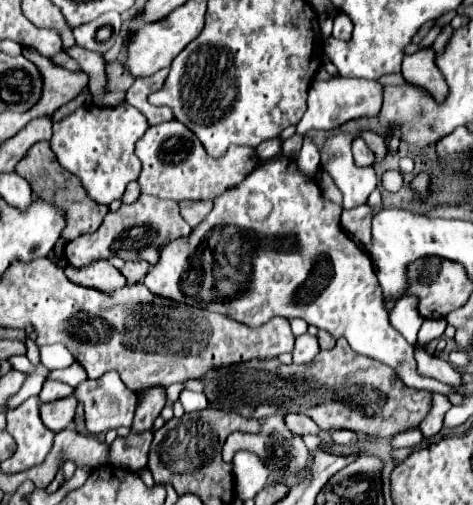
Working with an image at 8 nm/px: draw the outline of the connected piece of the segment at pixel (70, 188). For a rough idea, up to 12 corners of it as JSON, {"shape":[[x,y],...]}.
{"shape":[[50,145],[18,163],[32,193],[66,211],[62,239],[100,227],[108,205],[92,201]]}

